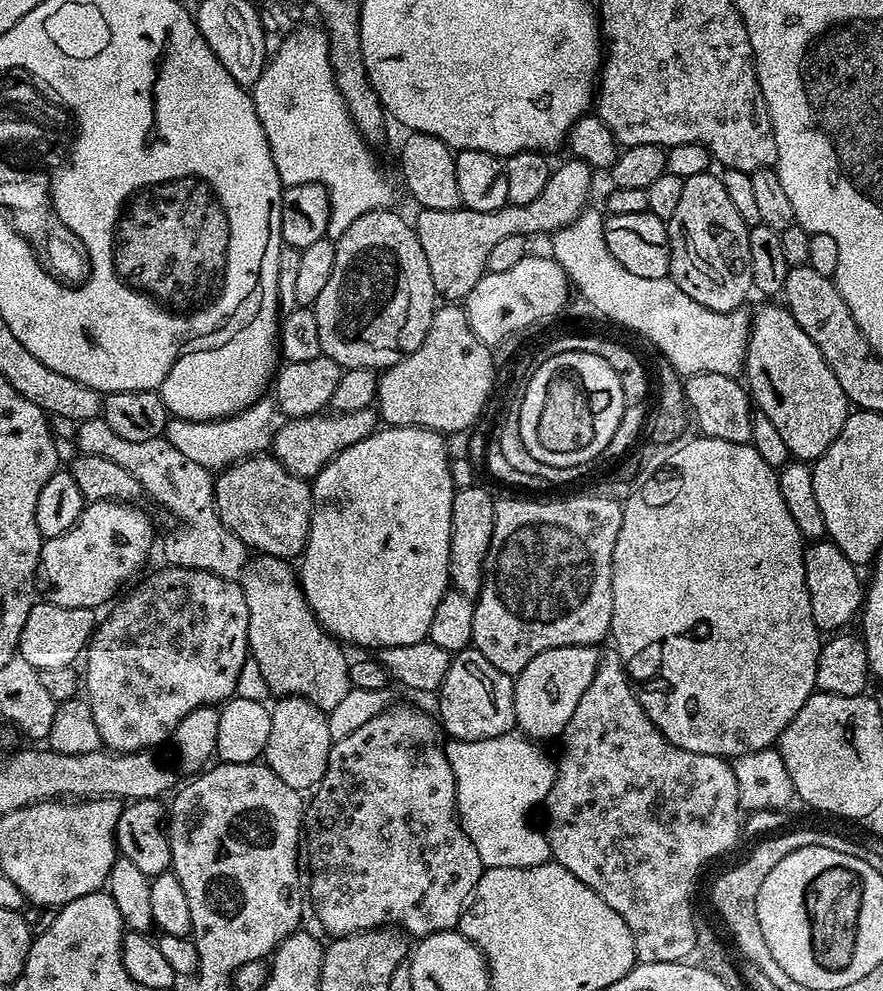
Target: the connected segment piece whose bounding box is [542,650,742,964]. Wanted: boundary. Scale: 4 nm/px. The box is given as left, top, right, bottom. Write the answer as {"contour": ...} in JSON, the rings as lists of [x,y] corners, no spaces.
{"contour":[[[614,650],[601,655],[598,670],[570,722],[566,722],[559,744],[556,781],[542,805],[542,831],[552,851],[551,859],[570,870],[578,882],[586,882],[630,926],[639,963],[687,961],[694,953],[696,938],[687,903],[693,873],[705,856],[741,841],[742,809],[732,764],[722,756],[682,750],[667,740],[636,700],[624,663]]]}

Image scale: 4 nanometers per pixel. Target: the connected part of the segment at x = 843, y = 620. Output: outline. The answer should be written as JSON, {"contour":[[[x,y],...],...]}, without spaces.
{"contour":[[[825,538],[809,543],[804,550],[804,569],[806,570],[806,586],[810,594],[810,614],[814,614],[814,622],[821,633],[832,634],[837,630],[844,630],[848,623],[857,619],[858,613],[861,611],[864,603],[865,585],[860,584],[860,576],[857,565],[850,562],[850,558],[846,558],[846,554],[842,554],[842,550],[838,550],[838,546],[831,540]]]}

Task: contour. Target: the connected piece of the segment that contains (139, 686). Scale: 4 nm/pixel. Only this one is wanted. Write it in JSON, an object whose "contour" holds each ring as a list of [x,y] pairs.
{"contour":[[[161,567],[153,576],[146,577],[129,596],[121,595],[111,605],[111,608],[113,607],[112,613],[105,620],[103,617],[97,623],[96,631],[92,633],[92,638],[88,641],[86,655],[82,660],[82,665],[84,664],[82,688],[85,693],[88,691],[86,699],[90,706],[90,714],[94,714],[94,726],[98,726],[101,745],[113,752],[143,752],[155,749],[155,744],[160,744],[163,740],[165,743],[171,737],[178,722],[182,722],[182,718],[186,718],[186,714],[190,714],[190,710],[220,706],[223,705],[224,701],[232,699],[233,696],[237,695],[236,687],[240,681],[244,664],[250,658],[247,638],[250,610],[247,609],[246,597],[240,583],[202,569]]]}

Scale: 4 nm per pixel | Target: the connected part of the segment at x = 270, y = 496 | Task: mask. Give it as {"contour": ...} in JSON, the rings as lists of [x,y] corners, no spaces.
{"contour":[[[261,454],[250,456],[247,460],[240,460],[223,469],[215,477],[215,487],[217,510],[222,522],[249,550],[259,550],[266,555],[283,558],[296,558],[303,553],[312,521],[312,486],[305,477],[290,474],[286,466],[276,461],[275,456]]]}

